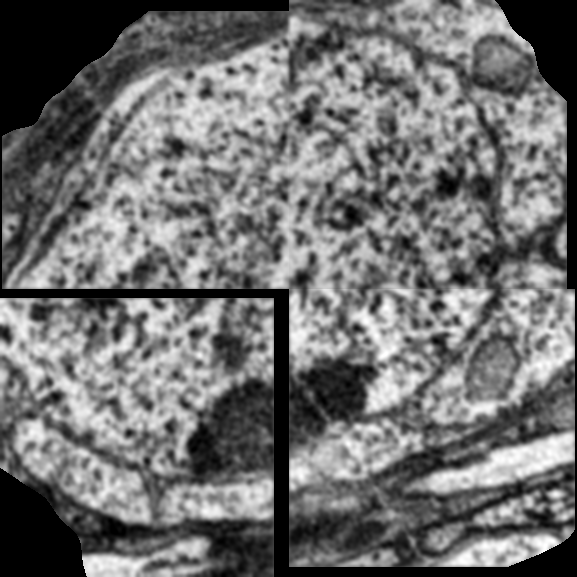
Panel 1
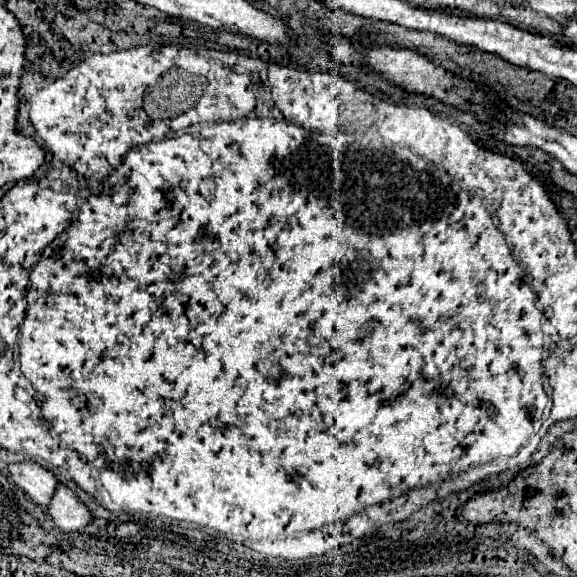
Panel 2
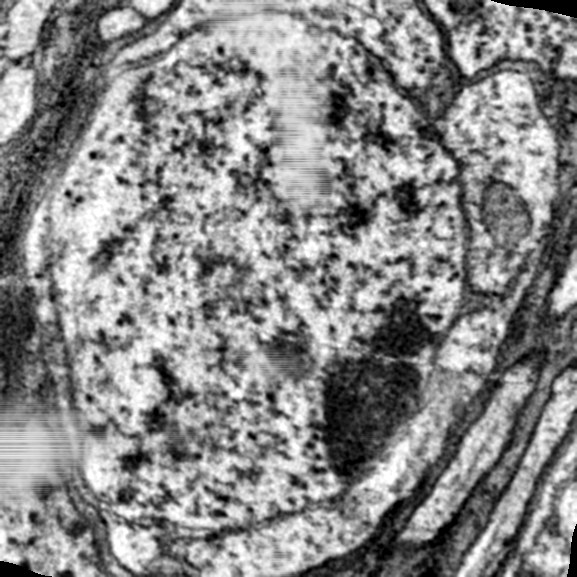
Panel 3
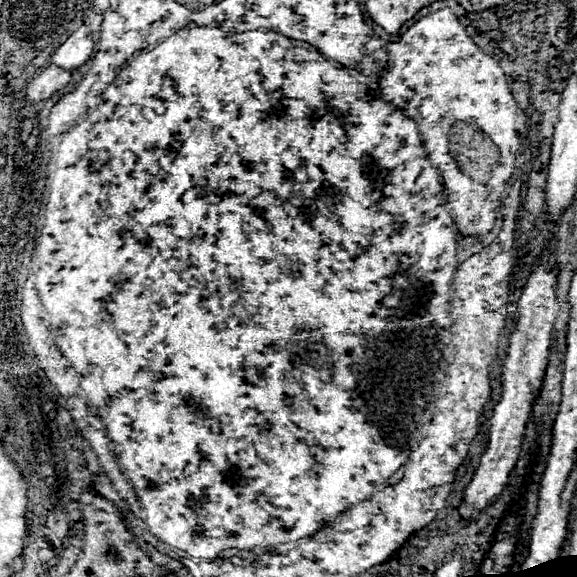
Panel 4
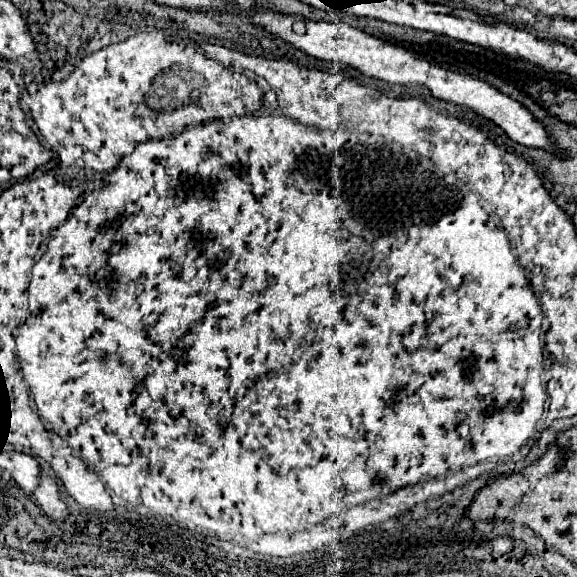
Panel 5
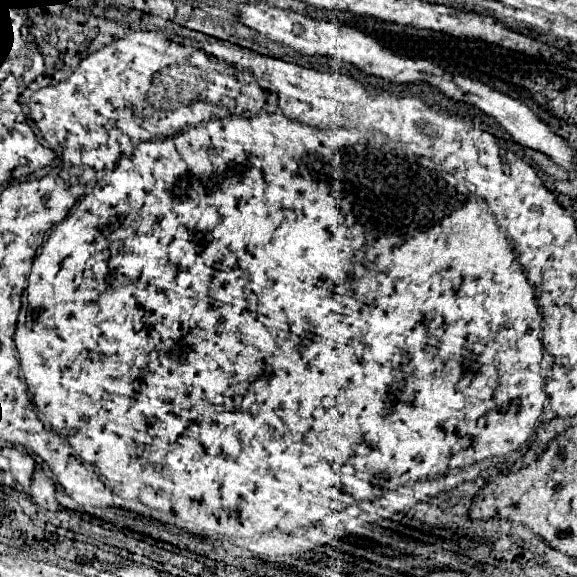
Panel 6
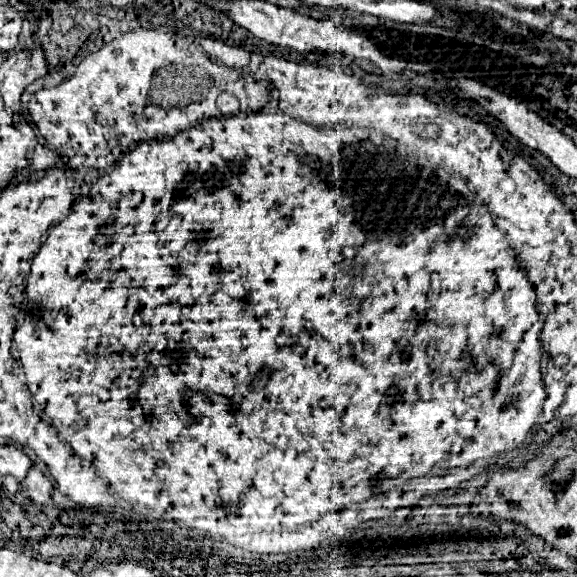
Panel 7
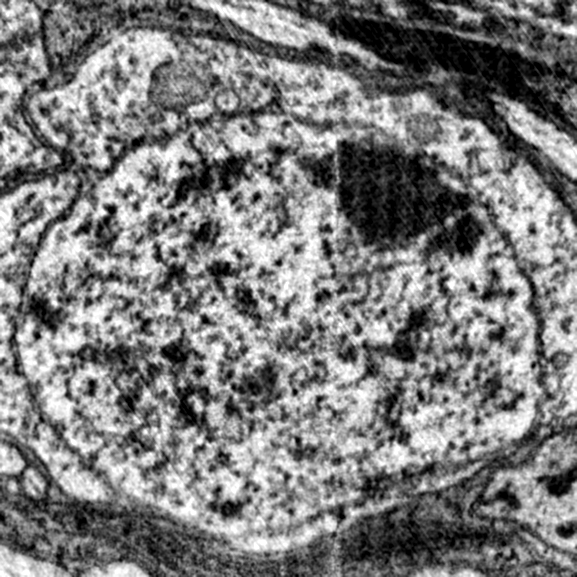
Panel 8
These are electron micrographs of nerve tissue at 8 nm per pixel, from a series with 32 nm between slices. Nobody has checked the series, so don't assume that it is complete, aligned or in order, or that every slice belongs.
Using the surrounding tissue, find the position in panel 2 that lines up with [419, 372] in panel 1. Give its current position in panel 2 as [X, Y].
[233, 135]

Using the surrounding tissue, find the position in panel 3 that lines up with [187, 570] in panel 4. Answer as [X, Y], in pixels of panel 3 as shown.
[104, 525]

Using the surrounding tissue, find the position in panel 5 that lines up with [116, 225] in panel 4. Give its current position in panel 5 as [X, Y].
[205, 452]

